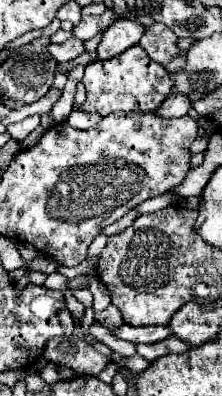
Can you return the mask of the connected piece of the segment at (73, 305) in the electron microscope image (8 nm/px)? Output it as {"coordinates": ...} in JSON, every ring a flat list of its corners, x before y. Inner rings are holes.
{"coordinates":[[66,290,64,296,66,296,66,300,68,300,68,310,74,314,76,320,80,320,80,318,84,316,84,310,86,310,86,308,84,308,76,298,74,298,74,294,72,294,70,290]]}

